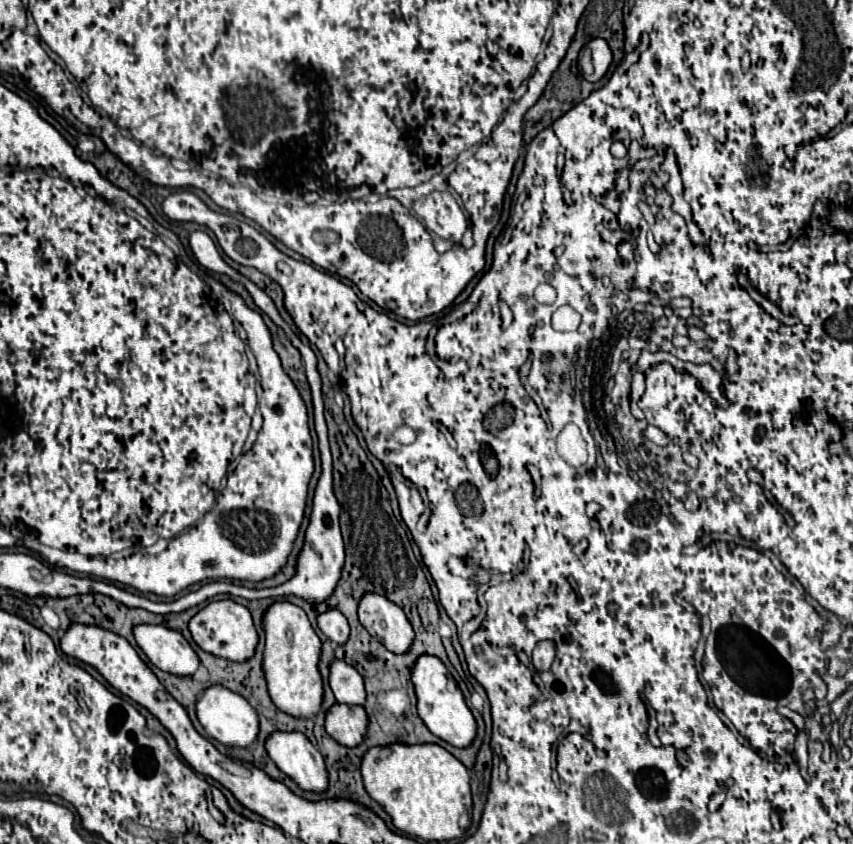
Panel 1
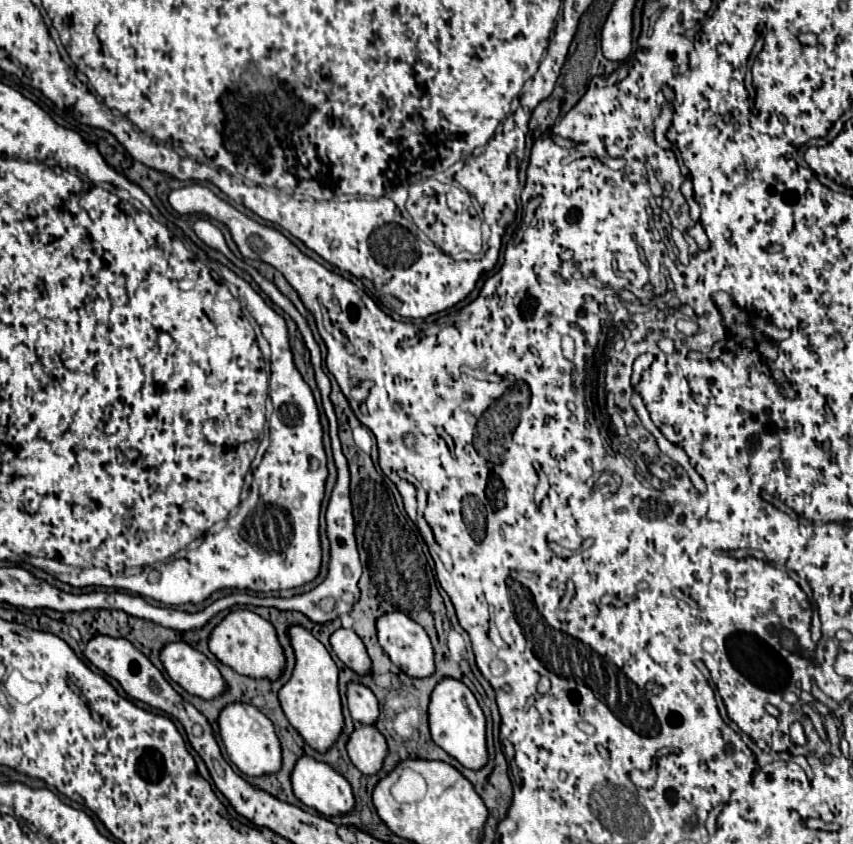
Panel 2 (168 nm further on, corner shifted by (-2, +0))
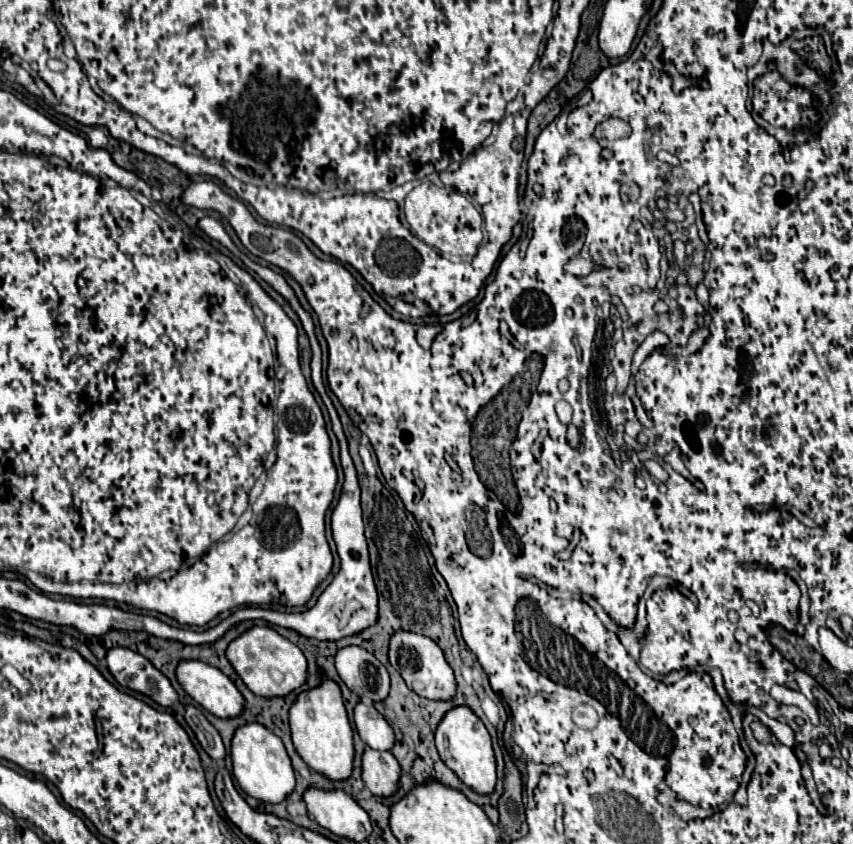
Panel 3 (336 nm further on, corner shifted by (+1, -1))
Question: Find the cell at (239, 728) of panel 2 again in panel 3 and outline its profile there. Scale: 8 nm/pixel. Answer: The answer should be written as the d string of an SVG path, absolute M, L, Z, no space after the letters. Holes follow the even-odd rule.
M246 724L238 728L232 738L230 756L234 778L248 796L266 804L280 804L294 792L296 776L286 754L286 748L282 740L276 734L268 732L268 728L264 728L262 724Z

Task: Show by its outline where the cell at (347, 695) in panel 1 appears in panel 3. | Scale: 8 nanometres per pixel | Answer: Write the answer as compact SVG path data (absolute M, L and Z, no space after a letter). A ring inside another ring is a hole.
M356 704L354 708L354 722L356 730L362 738L362 742L372 750L392 750L394 746L394 732L390 724L384 720L384 716L374 708L366 704Z

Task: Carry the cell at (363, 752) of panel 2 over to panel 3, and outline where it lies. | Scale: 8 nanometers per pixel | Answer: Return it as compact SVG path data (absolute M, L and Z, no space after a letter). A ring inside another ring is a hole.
M366 748L362 756L362 778L376 798L390 798L398 792L400 764L392 752L376 752Z

